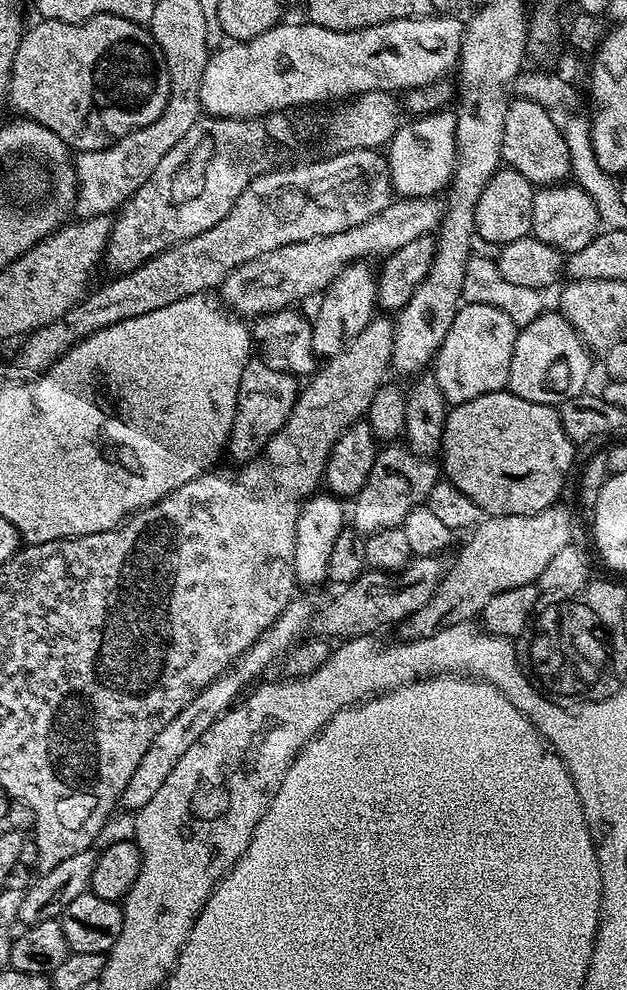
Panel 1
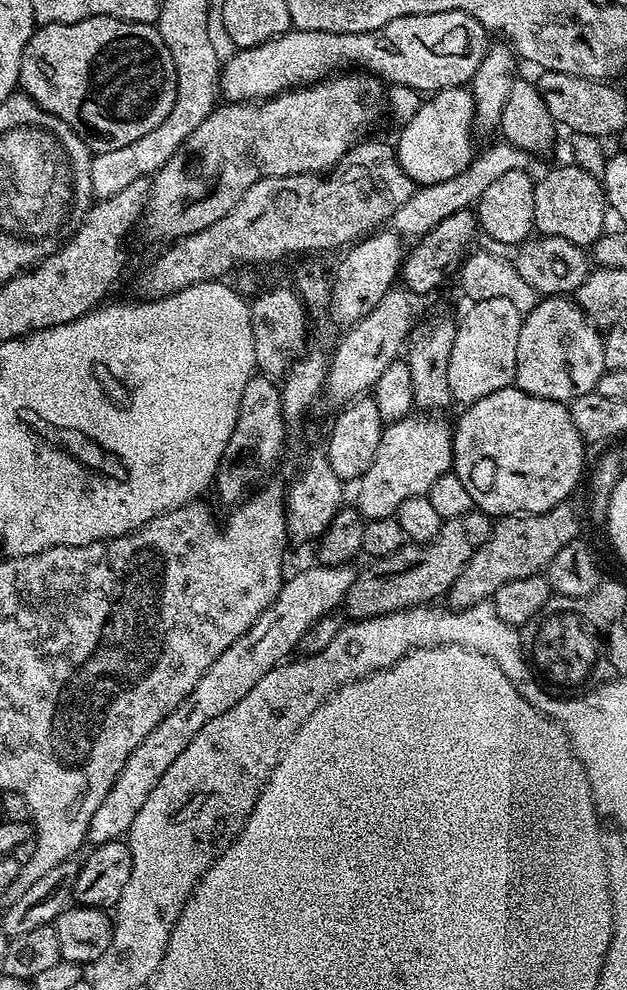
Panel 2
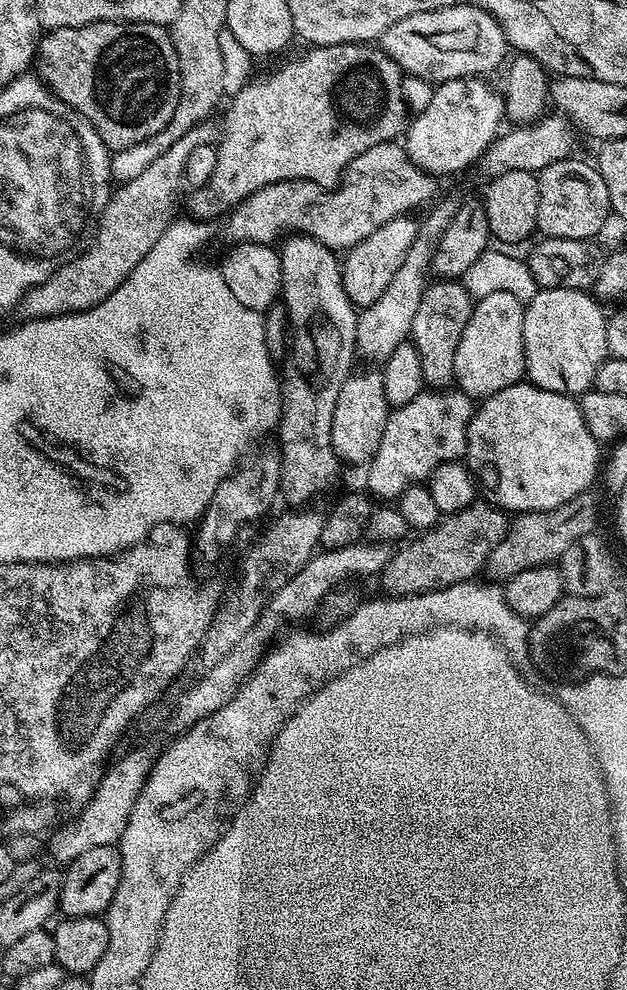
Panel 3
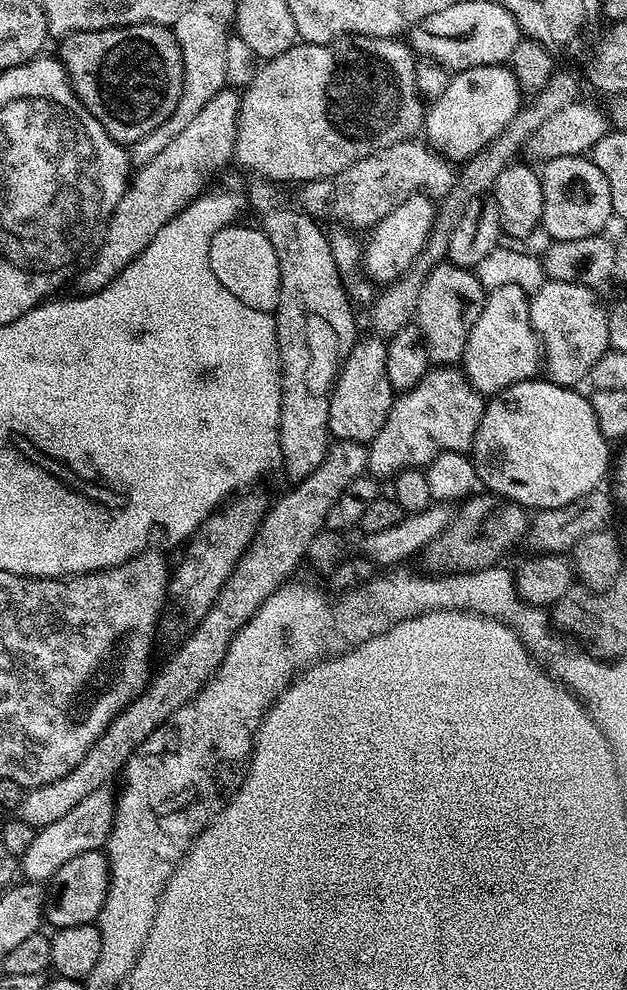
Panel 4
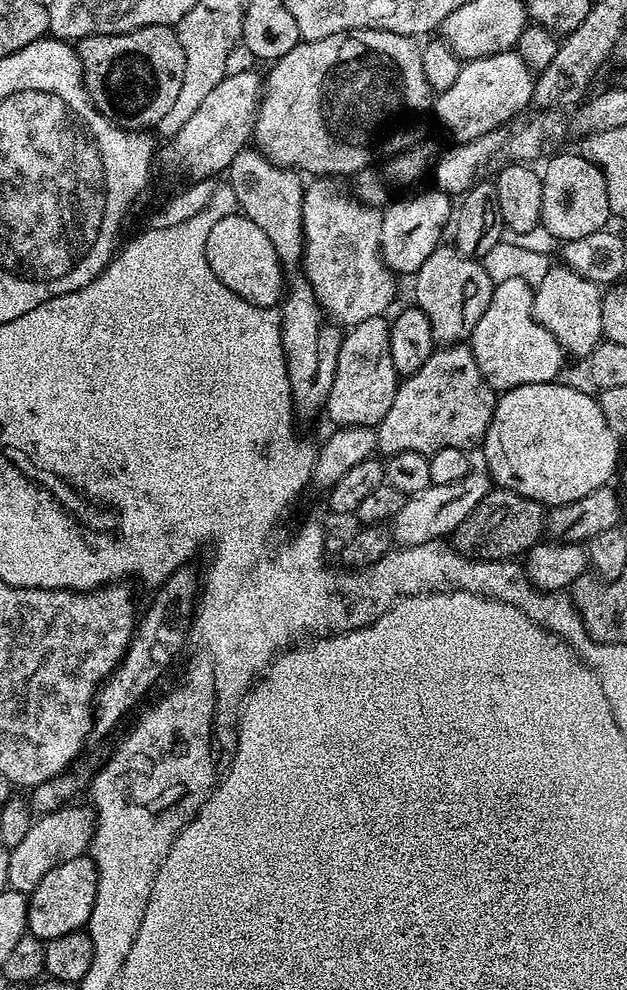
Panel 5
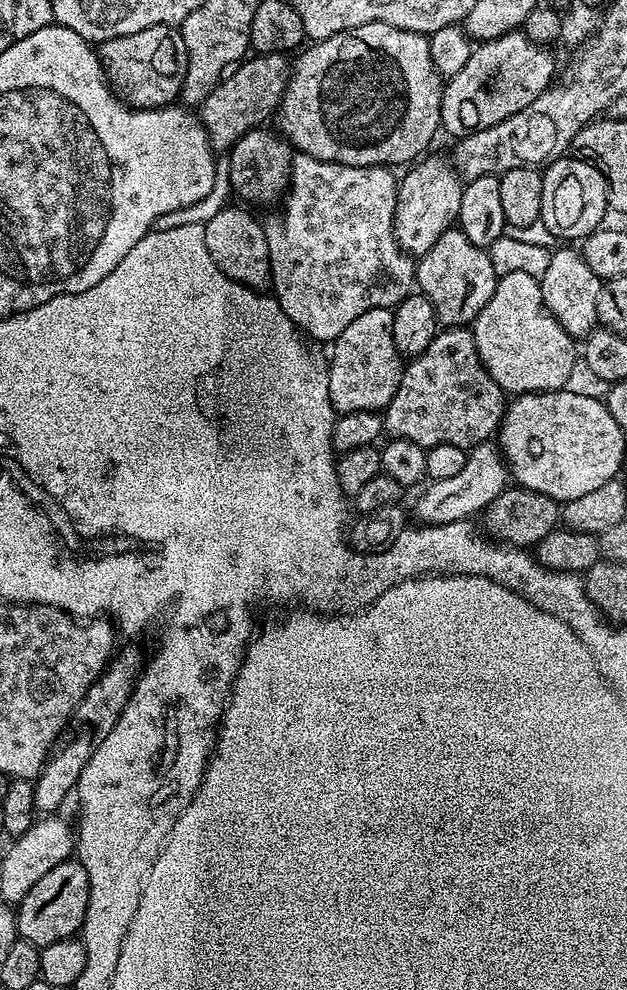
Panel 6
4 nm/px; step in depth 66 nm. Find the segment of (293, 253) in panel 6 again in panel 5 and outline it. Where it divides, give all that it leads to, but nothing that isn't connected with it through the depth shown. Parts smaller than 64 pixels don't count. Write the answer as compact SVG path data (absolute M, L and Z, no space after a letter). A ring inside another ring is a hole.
M312 178L304 189L304 258L302 261L306 279L311 284L316 300L329 320L340 326L351 326L366 322L366 318L384 316L387 308L396 300L397 277L384 264L380 251L382 235L381 213L371 204L363 204L355 195L340 192L335 179Z

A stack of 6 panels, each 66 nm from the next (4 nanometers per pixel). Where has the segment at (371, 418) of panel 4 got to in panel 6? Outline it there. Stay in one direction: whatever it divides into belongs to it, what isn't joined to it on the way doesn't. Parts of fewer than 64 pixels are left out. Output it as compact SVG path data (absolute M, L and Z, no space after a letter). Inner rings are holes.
M371 308L366 314L358 314L342 334L331 345L332 361L327 361L328 389L330 390L330 402L335 406L337 413L357 412L380 412L388 407L388 403L394 398L398 390L398 382L402 382L405 361L400 355L398 346L394 344L394 318L391 308Z

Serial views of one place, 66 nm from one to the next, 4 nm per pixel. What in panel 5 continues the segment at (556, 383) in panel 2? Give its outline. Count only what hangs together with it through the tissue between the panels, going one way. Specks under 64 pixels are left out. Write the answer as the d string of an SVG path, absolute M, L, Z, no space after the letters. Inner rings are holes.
M552 266L546 278L534 286L532 313L541 326L554 334L554 338L569 357L587 358L600 345L604 335L601 285L582 278L582 274L563 266Z

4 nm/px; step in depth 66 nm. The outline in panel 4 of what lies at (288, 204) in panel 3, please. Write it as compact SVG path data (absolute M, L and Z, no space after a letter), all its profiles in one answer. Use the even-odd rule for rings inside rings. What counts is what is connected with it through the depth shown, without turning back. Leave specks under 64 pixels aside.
M423 139L403 140L386 150L378 150L354 166L346 166L338 175L328 180L310 180L300 192L299 207L317 221L337 220L337 225L348 230L365 228L371 230L382 222L392 210L397 210L402 202L423 193L433 201L440 201L453 189L457 173L453 163L439 152L429 148Z

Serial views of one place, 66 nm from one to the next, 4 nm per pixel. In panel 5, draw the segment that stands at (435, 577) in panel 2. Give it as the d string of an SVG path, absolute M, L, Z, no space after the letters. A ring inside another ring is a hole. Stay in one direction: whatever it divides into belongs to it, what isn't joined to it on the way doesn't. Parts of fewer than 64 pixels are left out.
M493 488L471 511L470 517L452 533L450 542L456 551L473 559L508 560L526 553L545 535L545 532L545 505L512 491Z

